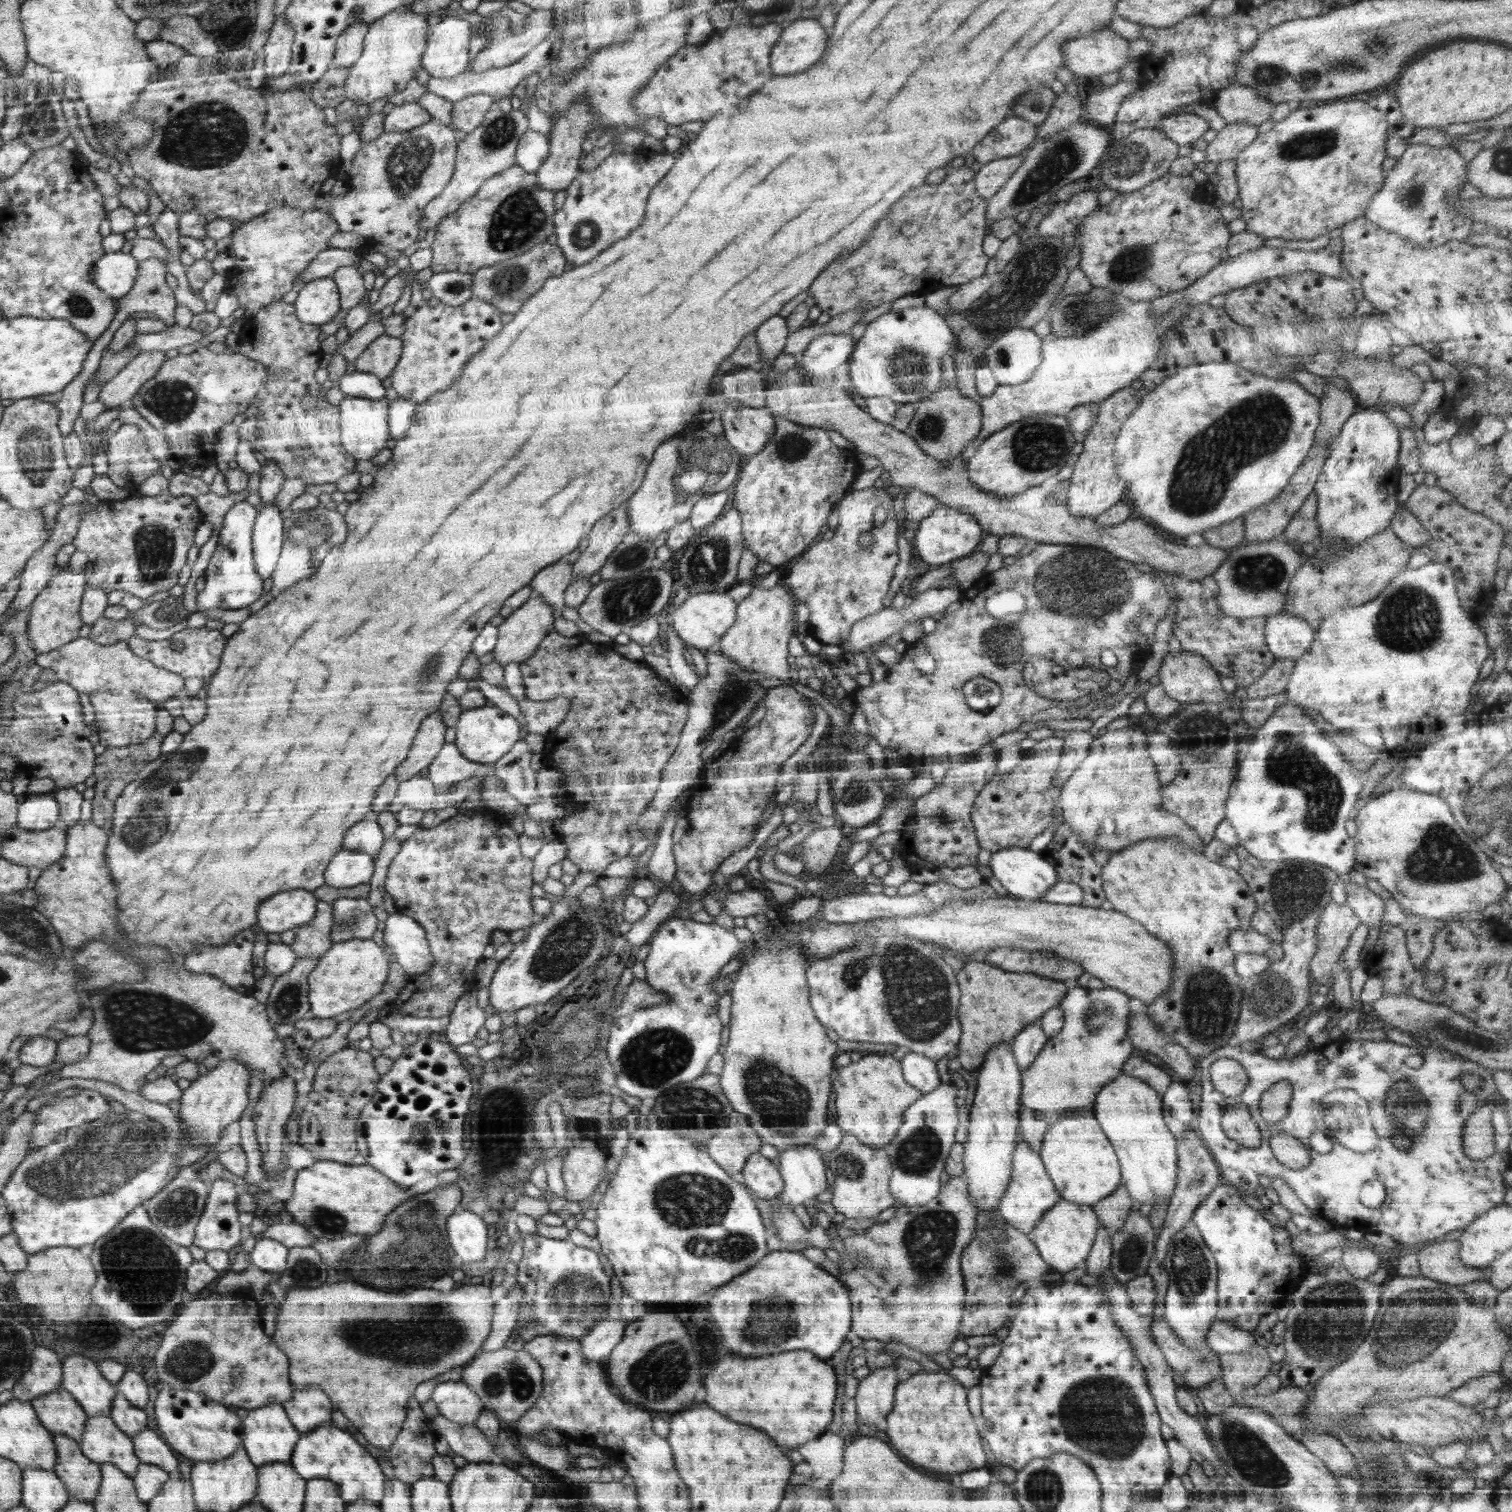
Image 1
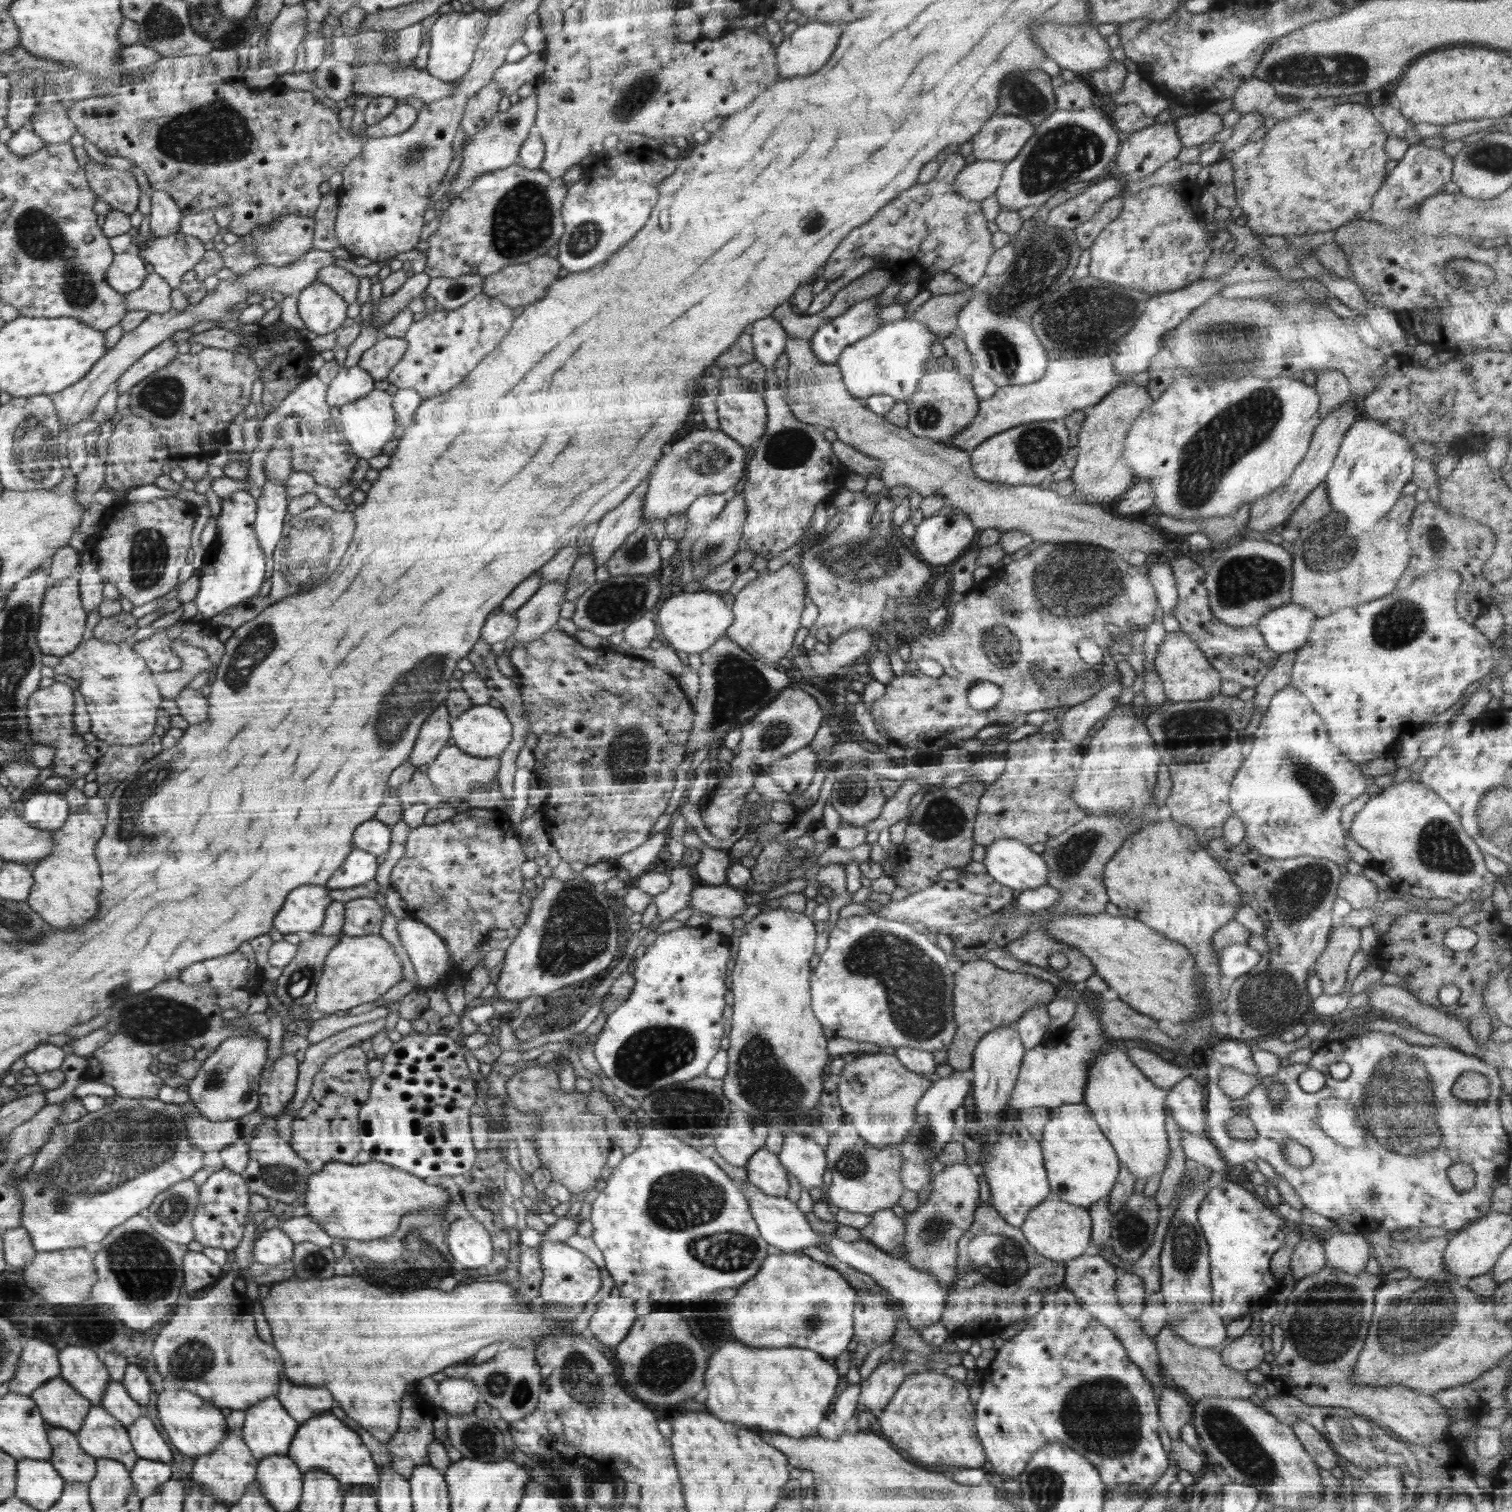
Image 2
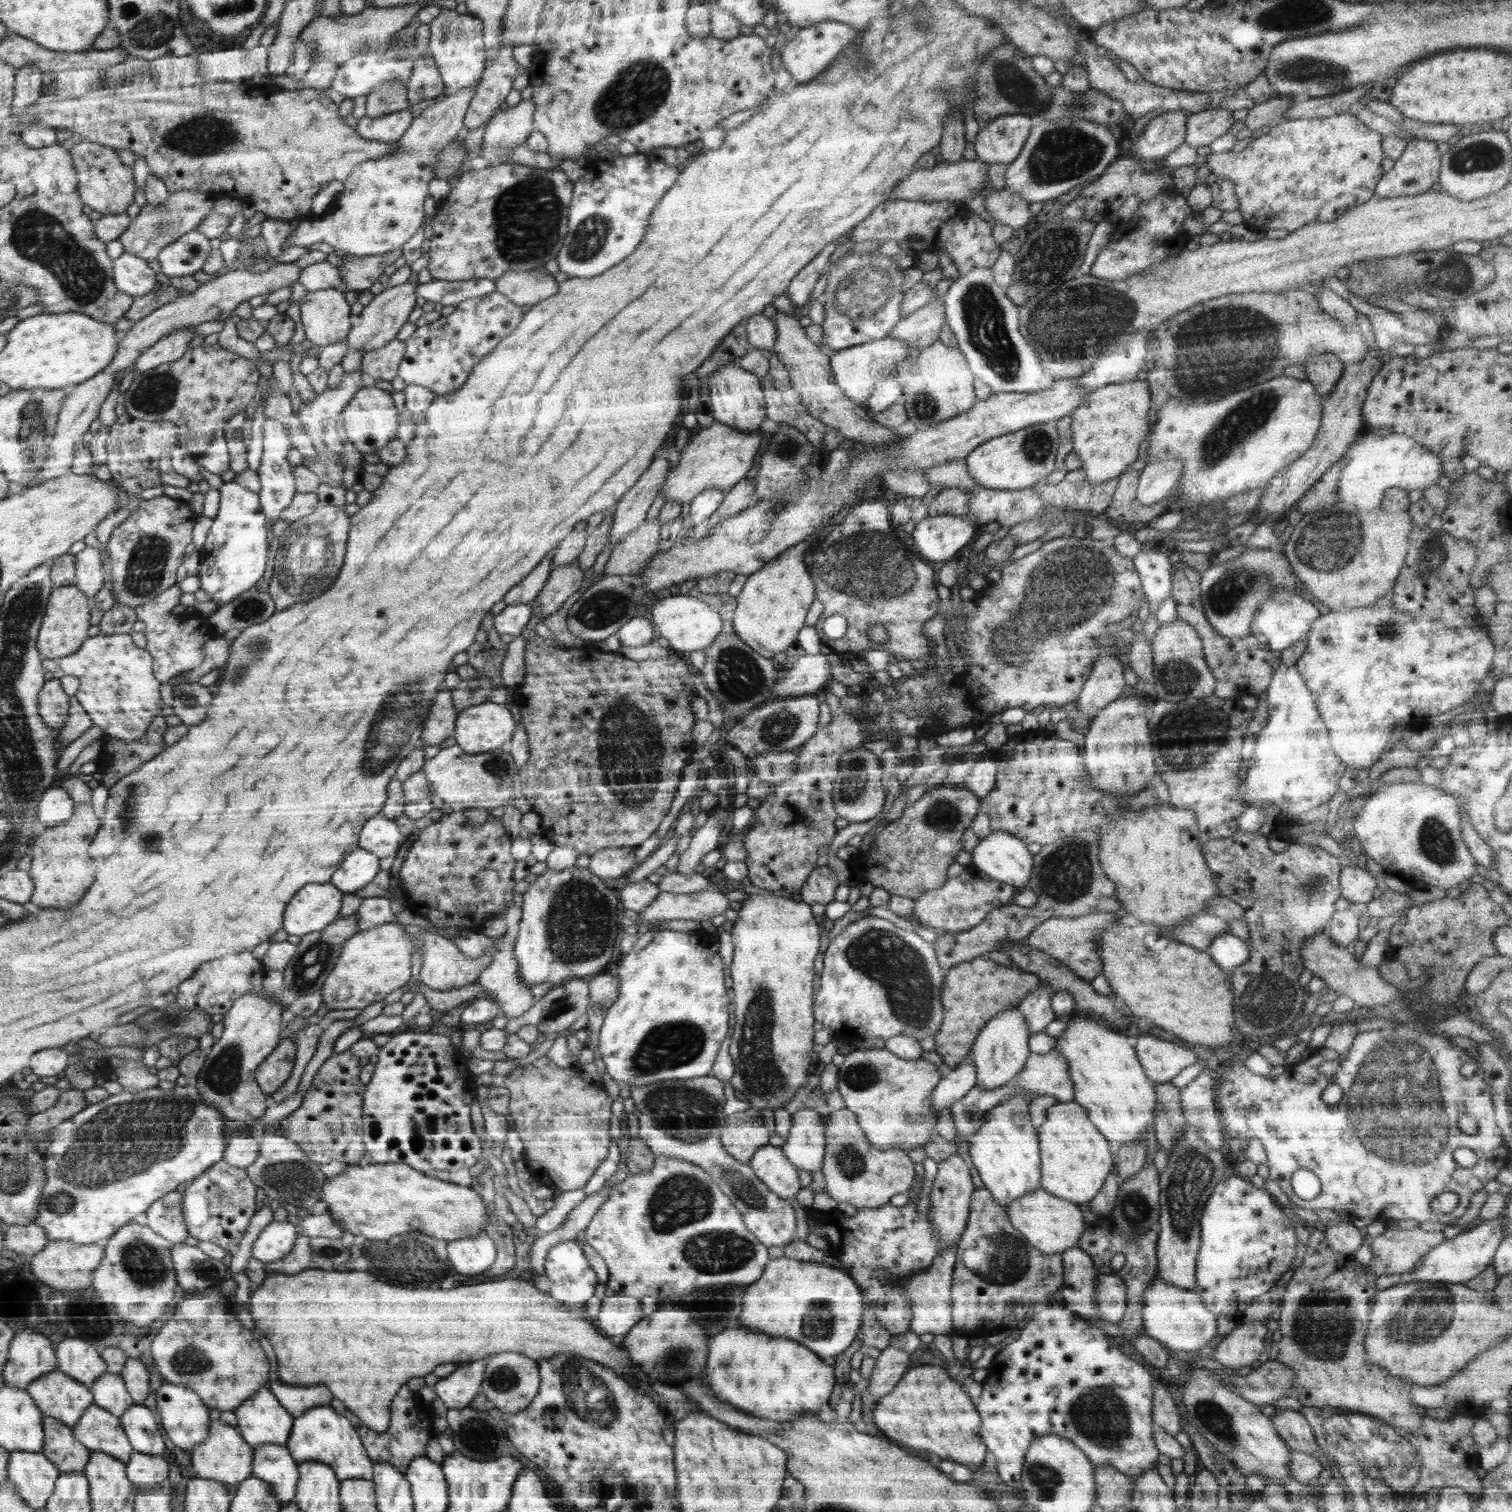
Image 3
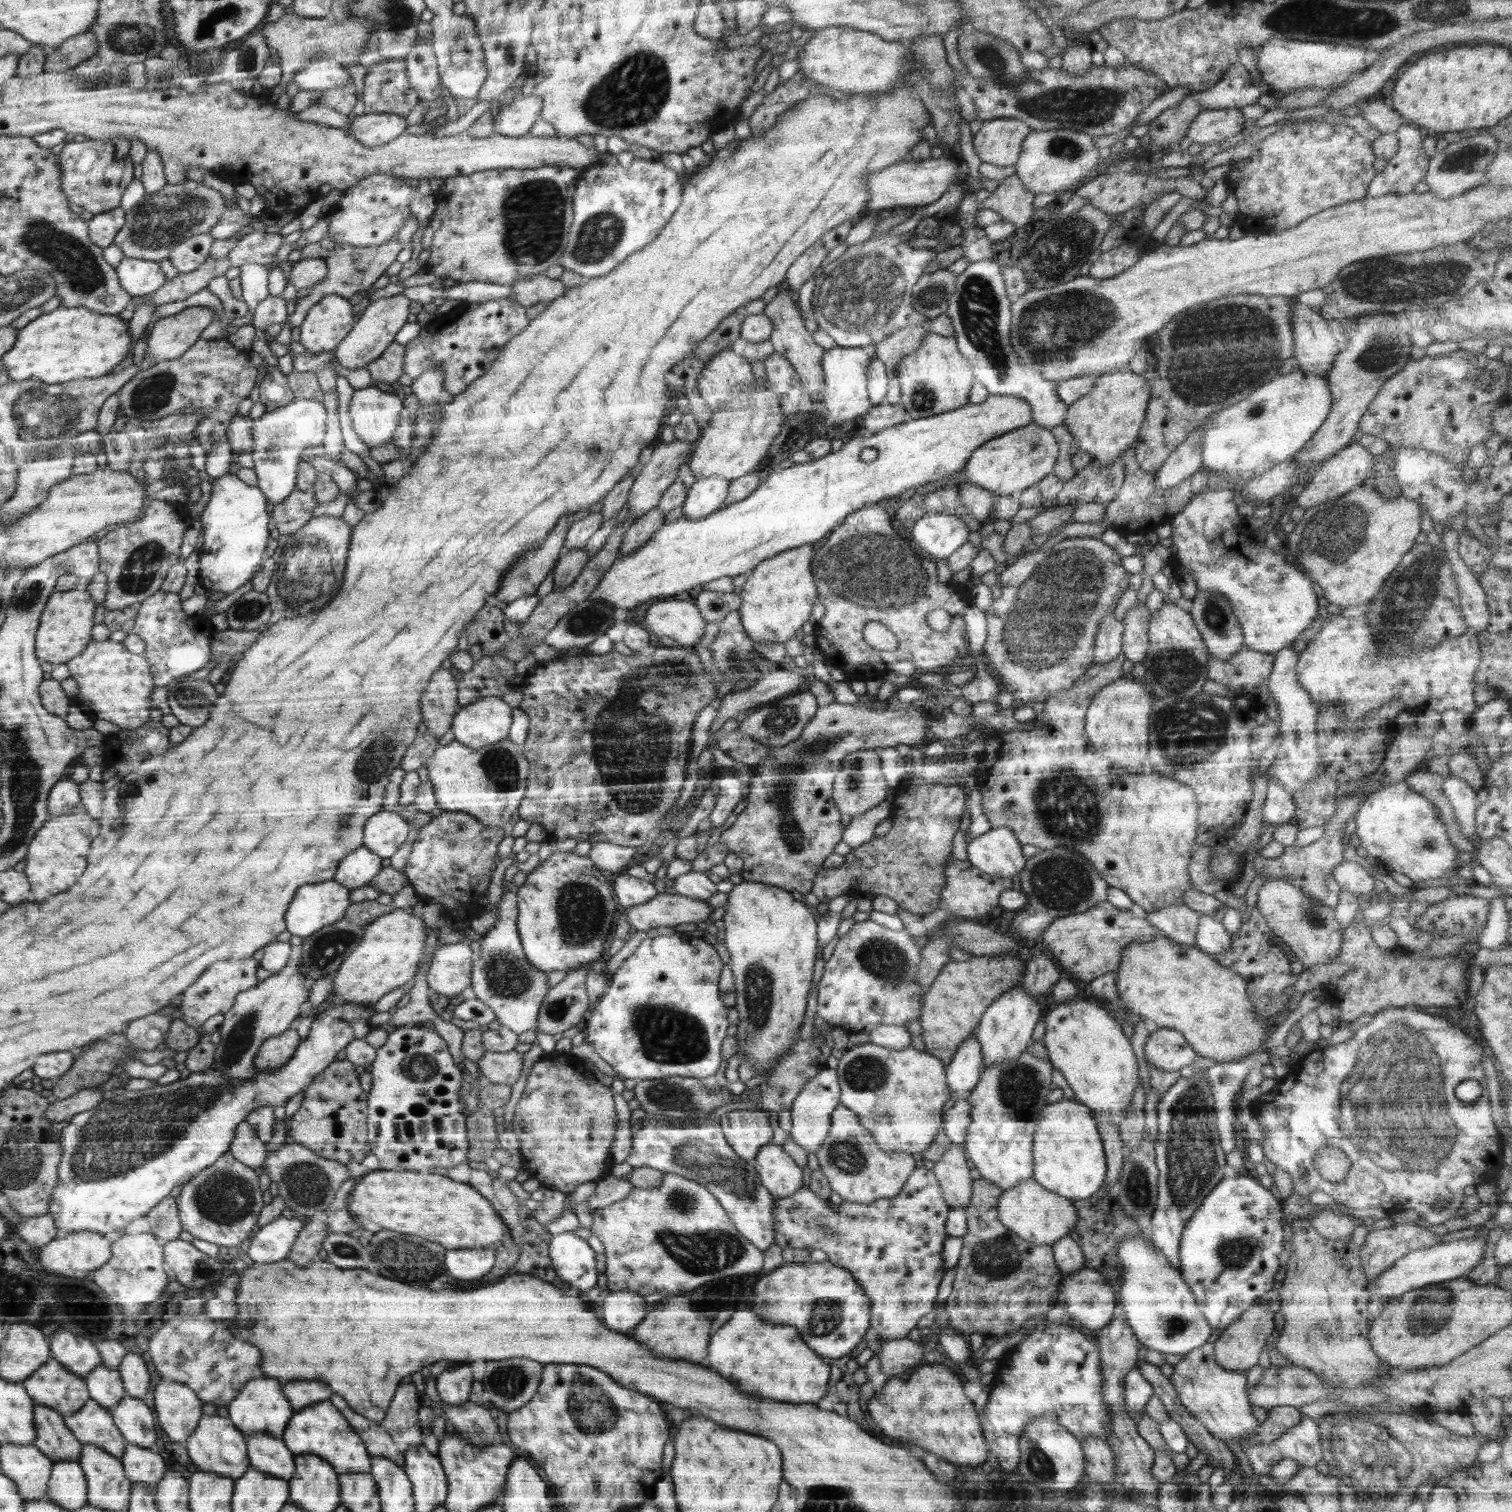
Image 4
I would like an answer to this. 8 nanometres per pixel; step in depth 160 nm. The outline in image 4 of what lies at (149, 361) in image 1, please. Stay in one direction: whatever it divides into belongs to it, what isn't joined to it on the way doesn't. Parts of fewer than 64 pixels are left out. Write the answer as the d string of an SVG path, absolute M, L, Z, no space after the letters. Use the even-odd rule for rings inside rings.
M193 306L158 319L152 325L145 357L154 359L155 364L178 359L198 342L200 334L210 326L215 316L214 310L208 307Z

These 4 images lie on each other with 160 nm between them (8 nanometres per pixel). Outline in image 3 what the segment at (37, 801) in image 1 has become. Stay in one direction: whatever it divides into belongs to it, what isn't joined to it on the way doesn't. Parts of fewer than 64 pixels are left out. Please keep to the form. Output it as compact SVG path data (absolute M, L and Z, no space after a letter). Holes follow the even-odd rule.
M53 786L44 792L39 802L39 819L42 826L53 827L66 822L74 812L75 802L66 790Z

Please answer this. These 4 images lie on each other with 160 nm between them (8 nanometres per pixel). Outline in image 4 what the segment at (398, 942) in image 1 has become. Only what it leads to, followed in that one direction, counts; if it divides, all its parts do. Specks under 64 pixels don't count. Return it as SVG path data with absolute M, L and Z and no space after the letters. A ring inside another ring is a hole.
M459 939L434 953L426 982L438 997L454 997L471 986L474 954L470 943L470 939Z

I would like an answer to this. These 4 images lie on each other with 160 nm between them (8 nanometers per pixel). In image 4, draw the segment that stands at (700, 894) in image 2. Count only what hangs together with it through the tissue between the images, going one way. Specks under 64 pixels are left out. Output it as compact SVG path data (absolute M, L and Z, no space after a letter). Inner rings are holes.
M659 894L651 902L622 909L622 915L634 931L647 932L659 926L675 927L689 922L699 923L709 918L714 908L701 899L678 894Z

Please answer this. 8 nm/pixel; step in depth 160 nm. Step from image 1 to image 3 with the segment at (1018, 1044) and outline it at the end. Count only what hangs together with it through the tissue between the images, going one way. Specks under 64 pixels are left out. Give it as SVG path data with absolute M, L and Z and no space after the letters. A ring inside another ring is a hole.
M1041 982L1017 1006L1025 1016L1031 1036L1034 1033L1044 1031L1052 1020L1058 1018L1051 1007L1050 994L1052 991L1047 988L1049 986Z

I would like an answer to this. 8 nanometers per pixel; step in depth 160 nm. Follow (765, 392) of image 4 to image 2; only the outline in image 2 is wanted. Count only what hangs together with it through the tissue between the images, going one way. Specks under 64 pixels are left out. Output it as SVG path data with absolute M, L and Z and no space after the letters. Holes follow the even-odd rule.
M720 429L696 430L678 440L672 444L670 454L666 454L650 474L650 486L643 504L643 522L650 526L652 518L666 520L669 516L685 513L702 495L730 494L745 474L746 454L747 448Z

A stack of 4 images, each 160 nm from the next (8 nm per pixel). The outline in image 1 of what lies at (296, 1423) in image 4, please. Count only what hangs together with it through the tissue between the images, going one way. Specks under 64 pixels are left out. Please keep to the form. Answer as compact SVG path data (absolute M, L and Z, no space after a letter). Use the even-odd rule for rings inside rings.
M324 1424L324 1428L316 1428L316 1432L306 1432L298 1440L296 1456L292 1457L291 1465L305 1479L324 1478L335 1482L343 1493L343 1499L353 1503L358 1499L370 1499L379 1504L386 1492L386 1474L379 1461L349 1433Z

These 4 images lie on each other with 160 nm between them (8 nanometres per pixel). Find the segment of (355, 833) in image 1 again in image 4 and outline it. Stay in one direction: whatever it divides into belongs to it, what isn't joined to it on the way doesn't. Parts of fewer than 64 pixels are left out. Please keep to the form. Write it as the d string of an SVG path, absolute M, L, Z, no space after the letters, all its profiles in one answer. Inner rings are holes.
M383 810L372 815L364 827L363 846L378 856L390 858L408 838L410 825L398 810Z

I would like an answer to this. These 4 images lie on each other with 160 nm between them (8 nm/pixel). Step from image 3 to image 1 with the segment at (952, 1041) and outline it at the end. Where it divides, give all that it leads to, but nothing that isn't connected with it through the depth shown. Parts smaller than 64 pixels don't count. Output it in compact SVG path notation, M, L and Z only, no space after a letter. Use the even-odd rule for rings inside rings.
M984 960L965 964L956 978L958 978L958 986L960 986L958 1016L961 1024L961 1037L955 1051L958 1062L962 1064L962 1072L978 1070L989 1048L1000 1043L1010 1043L1027 1024L1038 1021L1047 1010L1058 1007L1070 986L1067 982L1055 981L1034 973L1005 971L984 964Z

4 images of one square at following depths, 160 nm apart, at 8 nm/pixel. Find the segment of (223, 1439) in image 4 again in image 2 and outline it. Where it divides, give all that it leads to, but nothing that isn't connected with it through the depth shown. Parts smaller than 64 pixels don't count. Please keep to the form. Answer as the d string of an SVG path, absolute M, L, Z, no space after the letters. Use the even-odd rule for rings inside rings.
M232 1433L214 1451L195 1457L192 1479L195 1486L204 1488L221 1503L230 1507L243 1498L250 1487L250 1482L257 1478L256 1464L256 1457L247 1443Z

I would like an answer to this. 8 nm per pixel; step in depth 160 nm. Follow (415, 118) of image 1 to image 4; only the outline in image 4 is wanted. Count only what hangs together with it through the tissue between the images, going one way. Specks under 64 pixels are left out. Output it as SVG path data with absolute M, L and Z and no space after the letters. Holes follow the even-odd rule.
M364 113L356 116L350 130L362 145L382 146L400 137L406 130L406 120L392 113Z

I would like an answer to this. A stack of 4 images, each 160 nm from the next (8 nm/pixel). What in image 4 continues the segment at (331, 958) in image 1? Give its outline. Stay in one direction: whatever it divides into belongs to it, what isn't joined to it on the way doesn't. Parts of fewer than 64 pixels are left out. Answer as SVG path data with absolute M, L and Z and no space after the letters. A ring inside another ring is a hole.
M395 908L379 916L365 929L363 939L333 974L332 1001L348 1001L372 1006L382 996L410 981L414 976L426 940L424 922L410 910Z

